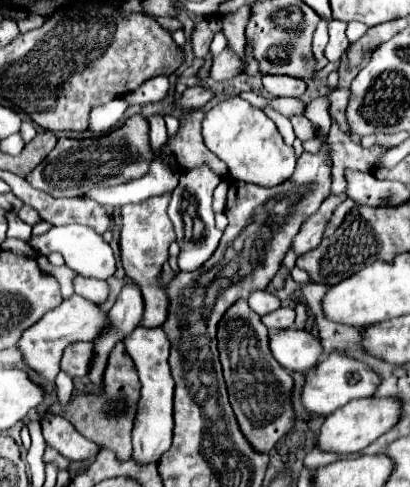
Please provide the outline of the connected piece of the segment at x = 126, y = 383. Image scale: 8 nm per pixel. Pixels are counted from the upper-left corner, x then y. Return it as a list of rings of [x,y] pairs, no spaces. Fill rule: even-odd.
[[[117,342],[109,354],[101,394],[99,396],[79,396],[79,398],[71,400],[65,408],[61,408],[55,402],[51,406],[51,410],[55,414],[65,416],[75,426],[75,430],[79,430],[79,434],[83,434],[91,442],[113,450],[115,456],[123,462],[123,460],[131,458],[131,428],[133,428],[133,418],[137,412],[139,388],[141,388],[141,384],[139,384],[135,364],[131,362],[131,356],[125,352],[123,342]]]

